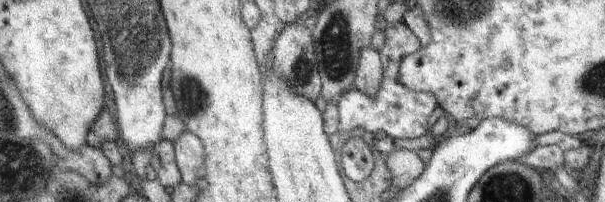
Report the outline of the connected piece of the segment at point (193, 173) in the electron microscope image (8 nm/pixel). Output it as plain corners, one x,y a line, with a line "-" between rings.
185,131
173,143
183,181
188,186
193,186
197,179
206,177
206,151
202,140
191,132

